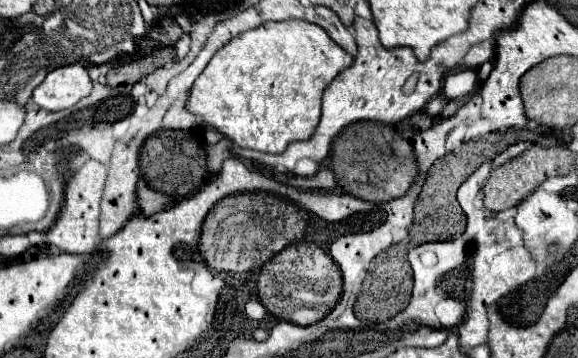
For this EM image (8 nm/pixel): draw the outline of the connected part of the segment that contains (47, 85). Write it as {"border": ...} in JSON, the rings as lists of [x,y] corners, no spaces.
{"border":[[[71,64],[47,74],[47,78],[33,90],[33,102],[43,110],[59,112],[89,96],[91,90],[93,84],[87,68],[81,64]]]}

